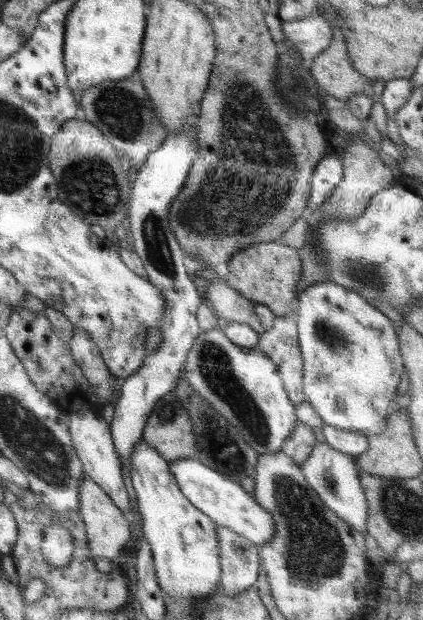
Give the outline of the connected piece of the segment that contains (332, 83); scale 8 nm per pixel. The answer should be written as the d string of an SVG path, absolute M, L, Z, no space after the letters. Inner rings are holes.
M332 27L330 45L310 62L316 83L330 96L346 102L352 95L374 96L372 82L352 66L348 45L339 28Z

